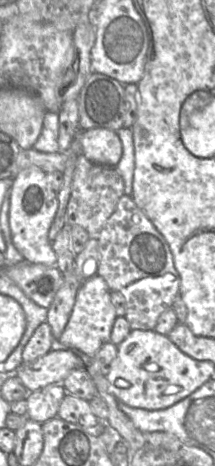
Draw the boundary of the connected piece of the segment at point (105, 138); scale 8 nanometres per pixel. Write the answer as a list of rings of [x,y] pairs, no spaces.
[[[91,128],[82,131],[80,137],[82,155],[96,164],[117,166],[122,154],[122,142],[116,131],[107,128]]]

